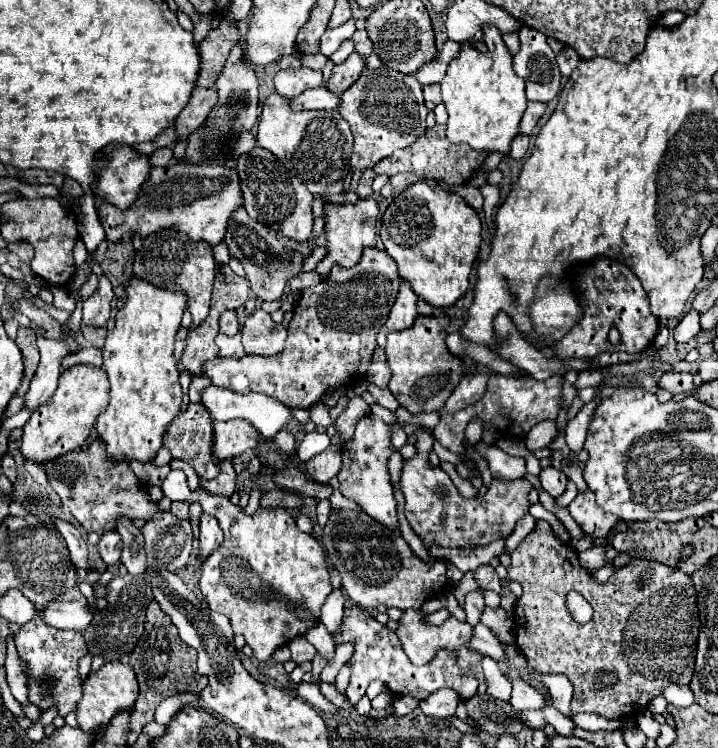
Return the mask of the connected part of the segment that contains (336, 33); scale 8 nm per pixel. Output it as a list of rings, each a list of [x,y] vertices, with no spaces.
[[[354,19],[346,21],[344,25],[340,25],[340,27],[336,27],[336,29],[328,29],[328,31],[320,37],[320,53],[322,53],[324,57],[330,57],[330,55],[340,47],[342,41],[346,41],[346,39],[352,37],[354,31],[356,31]]]

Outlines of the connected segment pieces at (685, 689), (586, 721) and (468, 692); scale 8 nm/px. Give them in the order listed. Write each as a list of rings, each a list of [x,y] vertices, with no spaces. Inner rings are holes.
[[[668,685],[662,691],[662,697],[674,707],[688,707],[694,703],[694,695],[688,685]]]
[[[578,713],[578,715],[570,715],[572,723],[580,729],[586,731],[622,731],[622,721],[620,719],[604,719],[596,713]]]
[[[352,607],[346,609],[344,621],[340,625],[340,629],[334,635],[334,643],[336,645],[344,645],[344,643],[354,643],[354,655],[350,657],[350,667],[352,667],[352,675],[350,675],[350,685],[346,689],[346,697],[350,703],[358,703],[360,697],[364,695],[366,687],[372,681],[382,681],[392,693],[396,695],[412,695],[418,701],[426,699],[430,693],[434,693],[436,689],[442,687],[450,687],[454,689],[462,699],[468,699],[472,695],[476,695],[480,681],[472,675],[472,673],[464,673],[458,667],[456,655],[450,653],[448,649],[440,649],[440,653],[436,653],[436,657],[428,663],[417,667],[412,665],[400,645],[400,639],[394,631],[390,631],[386,625],[378,623],[374,617],[364,617],[358,635],[352,635]]]

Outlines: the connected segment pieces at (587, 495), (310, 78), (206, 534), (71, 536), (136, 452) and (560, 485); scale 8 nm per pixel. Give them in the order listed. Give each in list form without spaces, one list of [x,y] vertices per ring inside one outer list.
[[[586,489],[584,493],[578,493],[578,497],[570,503],[568,511],[574,517],[574,521],[582,527],[582,531],[588,535],[594,535],[594,537],[610,537],[612,529],[620,521],[618,517],[604,513],[596,505],[590,489]]]
[[[308,67],[284,69],[284,71],[278,71],[274,77],[274,87],[280,97],[292,97],[302,93],[304,89],[320,87],[322,83],[324,83],[322,71],[312,71]]]
[[[202,515],[200,519],[200,537],[198,537],[200,545],[200,561],[204,561],[208,555],[212,555],[218,547],[220,547],[220,541],[224,541],[222,537],[222,529],[218,525],[218,521],[212,517],[212,515]]]
[[[50,515],[50,521],[56,525],[56,529],[60,531],[60,535],[64,537],[74,565],[78,569],[90,571],[90,565],[88,565],[88,547],[86,547],[86,541],[82,539],[80,531],[72,523],[68,523],[68,521],[64,521],[64,519],[56,517],[56,515]]]
[[[136,277],[128,283],[126,293],[128,293],[126,305],[118,311],[116,327],[108,333],[104,345],[104,369],[108,371],[112,389],[110,389],[110,405],[98,417],[96,431],[112,463],[130,463],[130,461],[152,463],[162,447],[162,439],[164,433],[168,431],[168,425],[180,413],[182,405],[182,389],[178,383],[180,371],[174,359],[174,339],[180,329],[182,313],[186,309],[186,295],[158,289],[148,281]]]
[[[546,467],[540,473],[540,483],[542,483],[544,491],[548,491],[554,499],[558,499],[564,493],[564,489],[566,489],[568,477],[562,471],[556,471],[554,467]]]

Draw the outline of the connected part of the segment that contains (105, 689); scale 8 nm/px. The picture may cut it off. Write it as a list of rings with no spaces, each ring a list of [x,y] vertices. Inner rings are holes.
[[[120,661],[104,663],[98,671],[92,671],[82,681],[82,699],[76,703],[76,719],[80,729],[96,731],[100,727],[106,727],[116,713],[132,707],[136,703],[136,697],[138,697],[138,681],[134,669]]]

